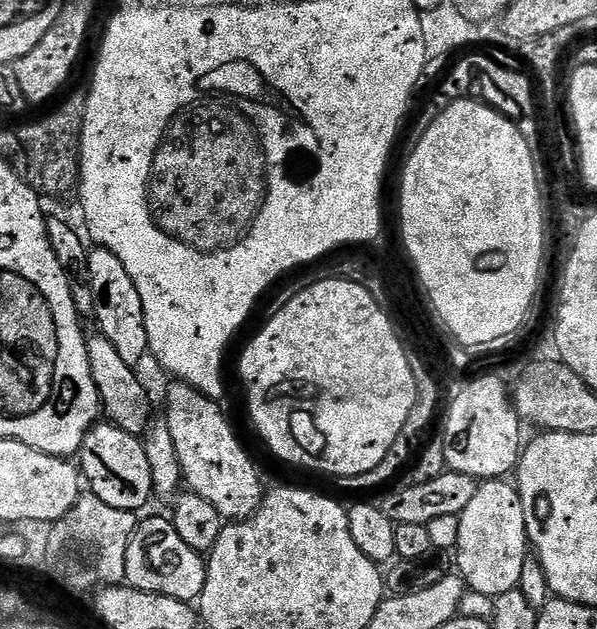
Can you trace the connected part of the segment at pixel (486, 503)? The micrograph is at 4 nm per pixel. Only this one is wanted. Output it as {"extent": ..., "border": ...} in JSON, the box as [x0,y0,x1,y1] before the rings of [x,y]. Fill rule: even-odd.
{"extent":[456,478,528,596],"border":[[[501,478],[483,482],[476,497],[472,497],[468,509],[464,509],[464,513],[458,516],[460,537],[456,548],[456,571],[462,576],[462,582],[467,588],[476,593],[495,596],[515,590],[520,581],[520,572],[524,569],[524,561],[528,558],[528,513],[524,509],[517,486],[513,482],[506,482],[510,481]]]}

